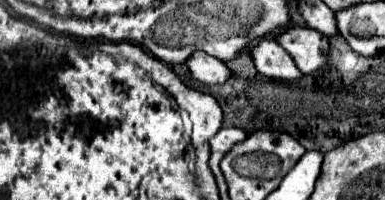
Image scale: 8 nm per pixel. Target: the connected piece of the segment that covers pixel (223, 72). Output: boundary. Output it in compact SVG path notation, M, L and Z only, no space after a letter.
M194 51L186 59L186 67L188 67L188 71L192 73L194 79L198 79L202 83L208 83L208 85L224 83L230 77L230 69L222 61L210 57L204 51Z

